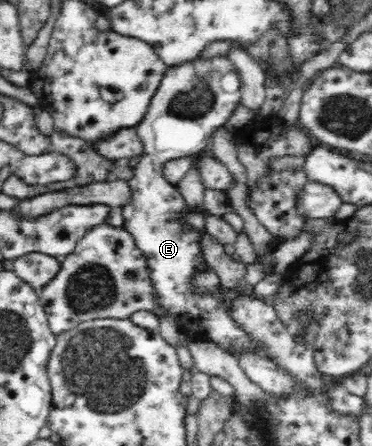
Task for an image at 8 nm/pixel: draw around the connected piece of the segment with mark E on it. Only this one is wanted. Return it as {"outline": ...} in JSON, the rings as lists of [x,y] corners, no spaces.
{"outline":[[[199,53],[190,61],[167,66],[142,122],[136,126],[144,153],[133,169],[133,178],[127,181],[131,202],[122,207],[123,229],[130,233],[146,257],[159,310],[176,322],[188,340],[210,340],[238,358],[242,354],[272,358],[268,356],[268,345],[258,341],[232,315],[232,304],[236,300],[224,300],[221,284],[211,293],[195,293],[192,278],[205,262],[200,251],[203,234],[193,232],[189,224],[181,223],[181,217],[189,212],[187,204],[177,188],[163,180],[166,162],[207,152],[214,132],[230,120],[231,113],[241,104],[240,75],[228,54]]]}

